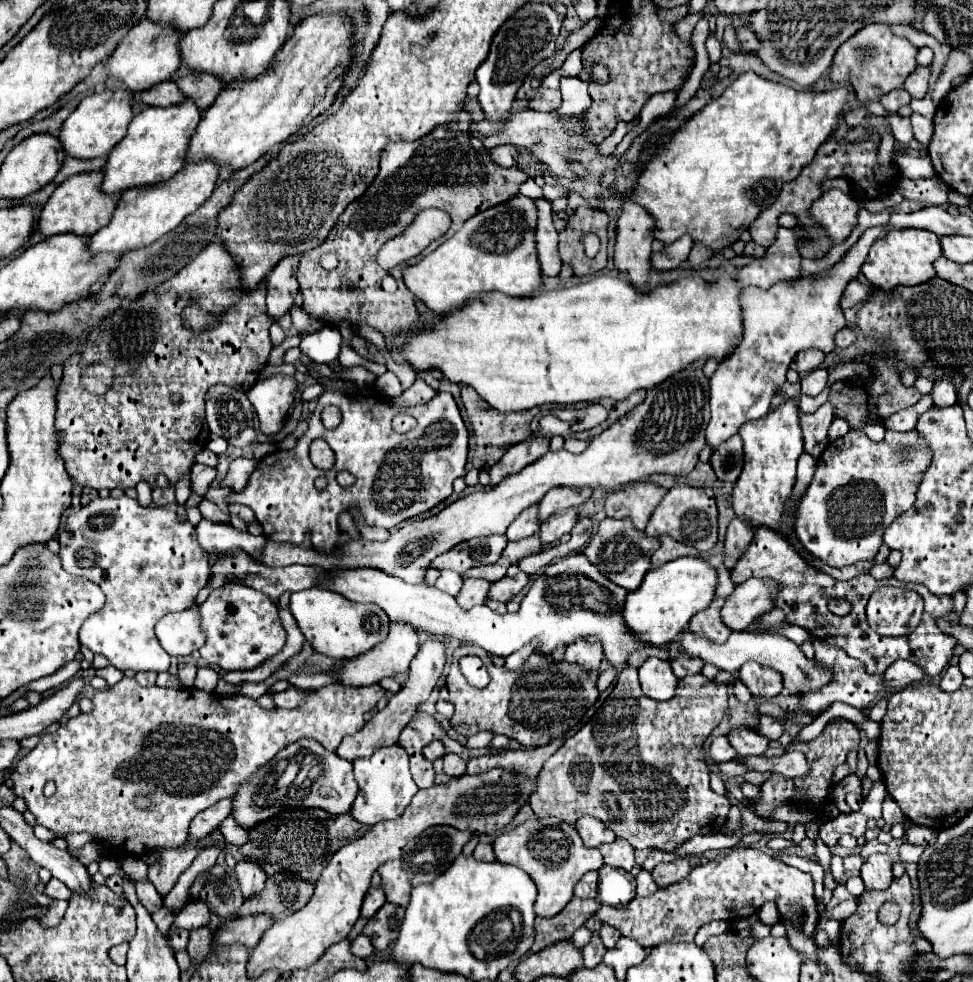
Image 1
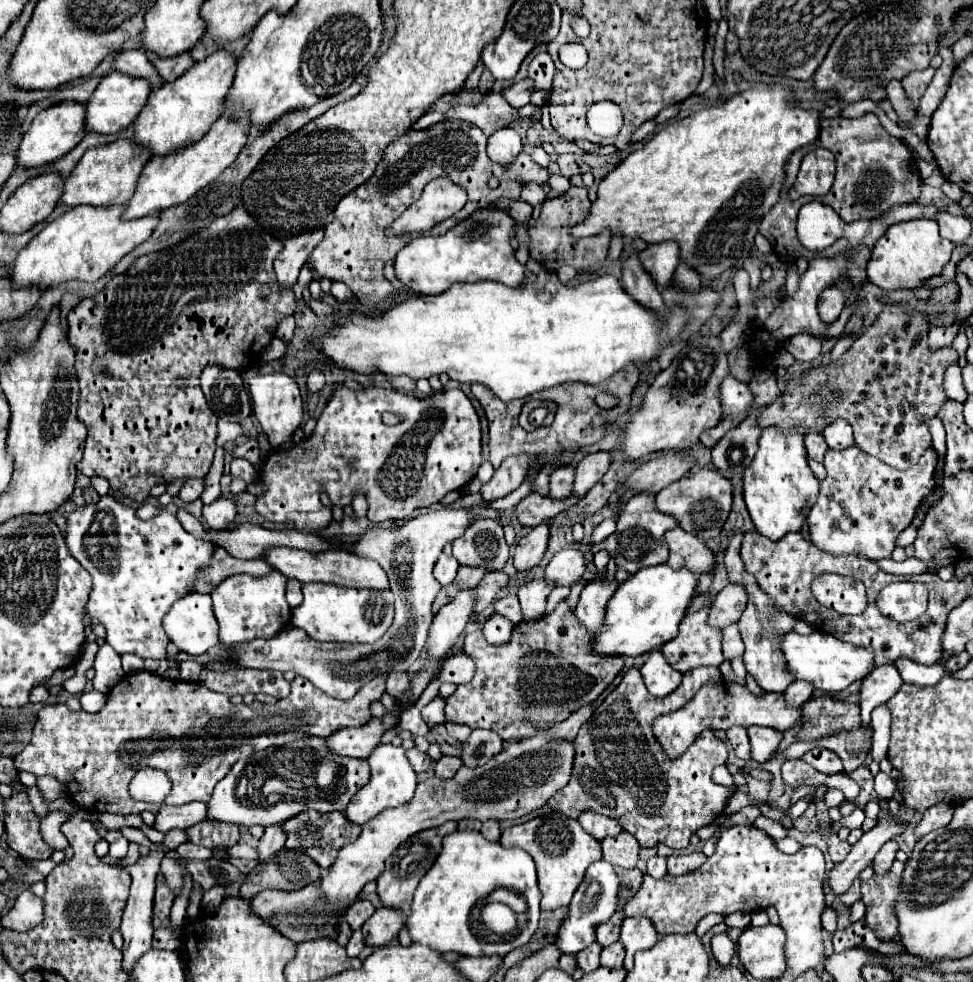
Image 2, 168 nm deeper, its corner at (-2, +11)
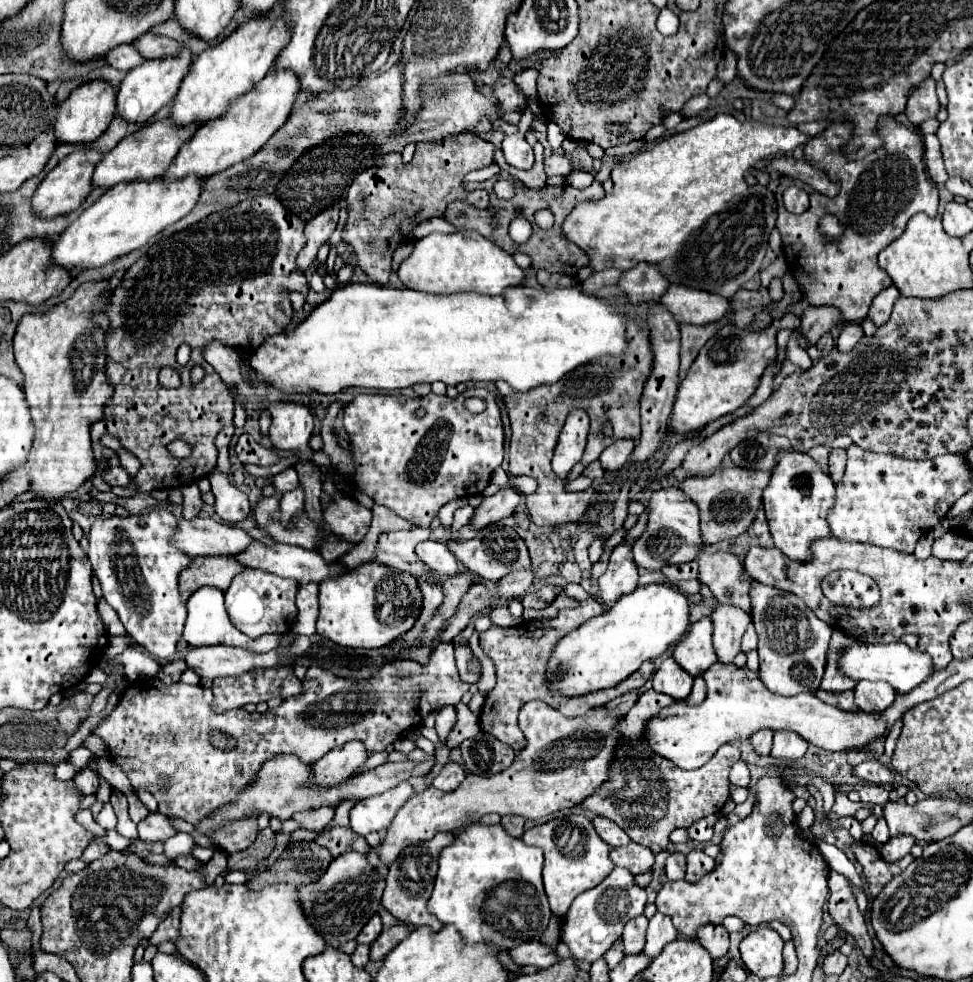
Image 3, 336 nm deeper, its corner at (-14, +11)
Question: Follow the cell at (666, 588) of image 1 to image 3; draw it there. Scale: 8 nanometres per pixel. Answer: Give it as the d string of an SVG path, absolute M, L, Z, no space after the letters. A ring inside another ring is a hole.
M648 584L642 588L636 588L634 592L622 596L610 610L602 612L596 618L586 620L580 628L574 632L566 634L554 648L550 660L548 660L548 688L554 694L572 698L572 696L582 696L598 690L606 690L612 686L618 686L622 680L626 680L632 672L640 668L642 662L646 660L656 660L670 644L676 644L688 630L688 600L686 596L672 588L670 584Z

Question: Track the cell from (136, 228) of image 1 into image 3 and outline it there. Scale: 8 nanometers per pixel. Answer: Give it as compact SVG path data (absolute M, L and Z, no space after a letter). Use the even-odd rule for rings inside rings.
M290 70L268 72L252 88L250 94L240 96L240 100L234 100L234 104L230 104L226 116L218 116L218 120L210 120L210 124L202 124L202 128L196 130L196 134L180 148L176 160L164 174L166 182L180 180L188 174L198 174L202 178L208 178L224 168L234 166L236 162L250 158L270 140L270 136L278 128L282 128L282 124L286 124L298 94L300 94L298 76L294 76L294 72Z

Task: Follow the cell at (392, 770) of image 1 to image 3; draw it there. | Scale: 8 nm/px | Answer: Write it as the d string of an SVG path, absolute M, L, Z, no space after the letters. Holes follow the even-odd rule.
M402 782L396 788L382 792L380 796L368 796L366 800L360 800L350 810L350 828L360 836L370 832L384 832L392 824L398 808L402 808L410 796L412 786Z

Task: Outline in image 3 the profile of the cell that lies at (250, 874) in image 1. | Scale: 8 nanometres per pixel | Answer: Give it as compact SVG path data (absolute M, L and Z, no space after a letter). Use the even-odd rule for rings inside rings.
M320 806L316 810L306 810L306 812L296 812L292 820L300 822L308 830L322 830L332 818L334 818L334 806Z

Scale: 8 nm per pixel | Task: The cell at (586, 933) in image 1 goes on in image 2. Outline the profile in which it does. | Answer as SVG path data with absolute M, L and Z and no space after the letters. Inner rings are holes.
M598 860L588 866L582 884L574 892L574 898L570 902L570 912L568 912L566 920L562 922L562 930L558 932L556 944L558 944L558 948L562 948L562 952L578 954L580 950L584 950L586 946L590 946L596 940L596 928L600 924L604 924L606 920L610 920L610 916L616 910L618 886L620 886L620 882L618 882L618 876L614 872L612 864Z

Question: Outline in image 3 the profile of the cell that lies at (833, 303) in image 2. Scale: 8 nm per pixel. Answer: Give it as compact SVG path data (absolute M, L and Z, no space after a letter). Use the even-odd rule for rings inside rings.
M830 306L804 308L800 316L800 334L804 334L806 338L806 348L814 346L820 340L820 336L830 332L830 328L840 322L838 318L840 318L840 312Z

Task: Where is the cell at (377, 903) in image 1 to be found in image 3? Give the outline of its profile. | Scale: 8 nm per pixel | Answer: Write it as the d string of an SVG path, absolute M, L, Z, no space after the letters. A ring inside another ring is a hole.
M376 914L376 916L362 928L362 932L356 936L356 942L358 942L358 944L372 944L372 942L380 936L380 932L382 932L382 920L380 920L380 916Z

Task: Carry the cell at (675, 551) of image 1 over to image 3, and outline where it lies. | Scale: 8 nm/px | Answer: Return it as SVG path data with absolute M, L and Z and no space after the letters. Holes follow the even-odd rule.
M704 548L698 554L700 582L704 582L720 604L732 604L746 612L752 612L750 584L744 564L736 554L716 552L708 554Z

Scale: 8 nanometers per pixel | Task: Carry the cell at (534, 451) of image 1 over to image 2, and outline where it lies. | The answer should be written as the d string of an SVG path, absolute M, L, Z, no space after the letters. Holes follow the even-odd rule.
M530 454L508 456L500 464L500 468L494 472L492 480L482 486L482 490L480 490L482 498L486 502L504 498L506 494L510 494L512 490L516 490L524 482L528 470L530 470Z

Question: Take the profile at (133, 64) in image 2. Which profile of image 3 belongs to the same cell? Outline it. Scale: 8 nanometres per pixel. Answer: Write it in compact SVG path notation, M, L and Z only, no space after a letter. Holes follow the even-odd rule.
M122 44L118 48L112 48L110 54L106 54L104 58L108 60L110 66L114 66L118 70L132 70L134 66L138 66L138 64L142 64L146 60L144 56L140 56L136 52L136 48L132 44Z

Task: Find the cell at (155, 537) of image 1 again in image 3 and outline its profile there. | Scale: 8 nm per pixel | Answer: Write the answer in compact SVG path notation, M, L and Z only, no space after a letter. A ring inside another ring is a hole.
M152 510L138 516L96 520L88 538L88 558L106 602L118 612L134 644L158 660L172 658L186 622L186 606L178 596L178 574L190 564L190 558L170 544L174 532L174 514L168 510Z

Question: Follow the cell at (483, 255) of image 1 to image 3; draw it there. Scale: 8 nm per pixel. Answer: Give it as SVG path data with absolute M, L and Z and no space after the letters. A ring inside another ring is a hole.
M474 230L430 234L416 240L414 252L398 268L398 278L410 290L430 294L454 294L454 292L478 292L478 294L502 294L508 286L518 286L524 278L524 270L516 266L514 258L486 240Z

